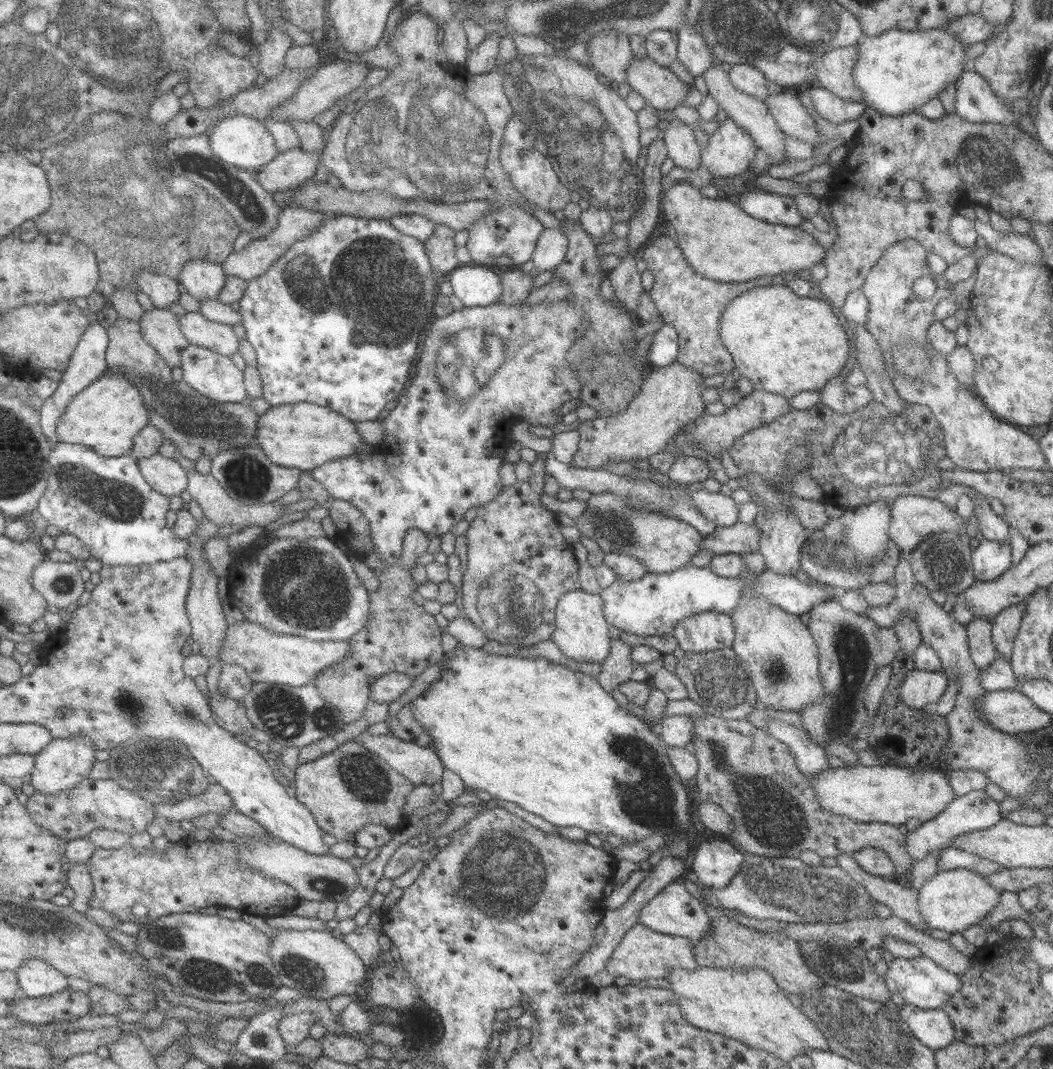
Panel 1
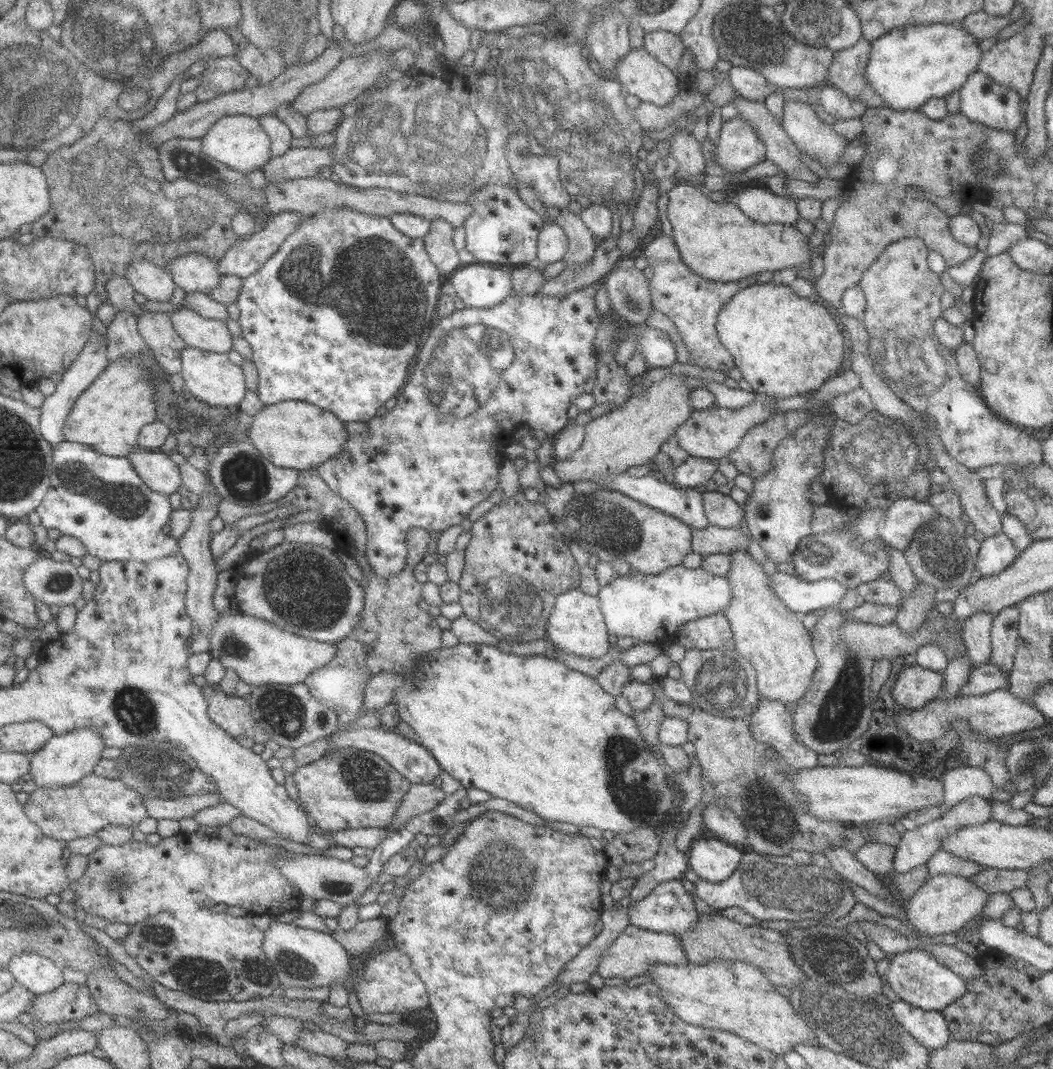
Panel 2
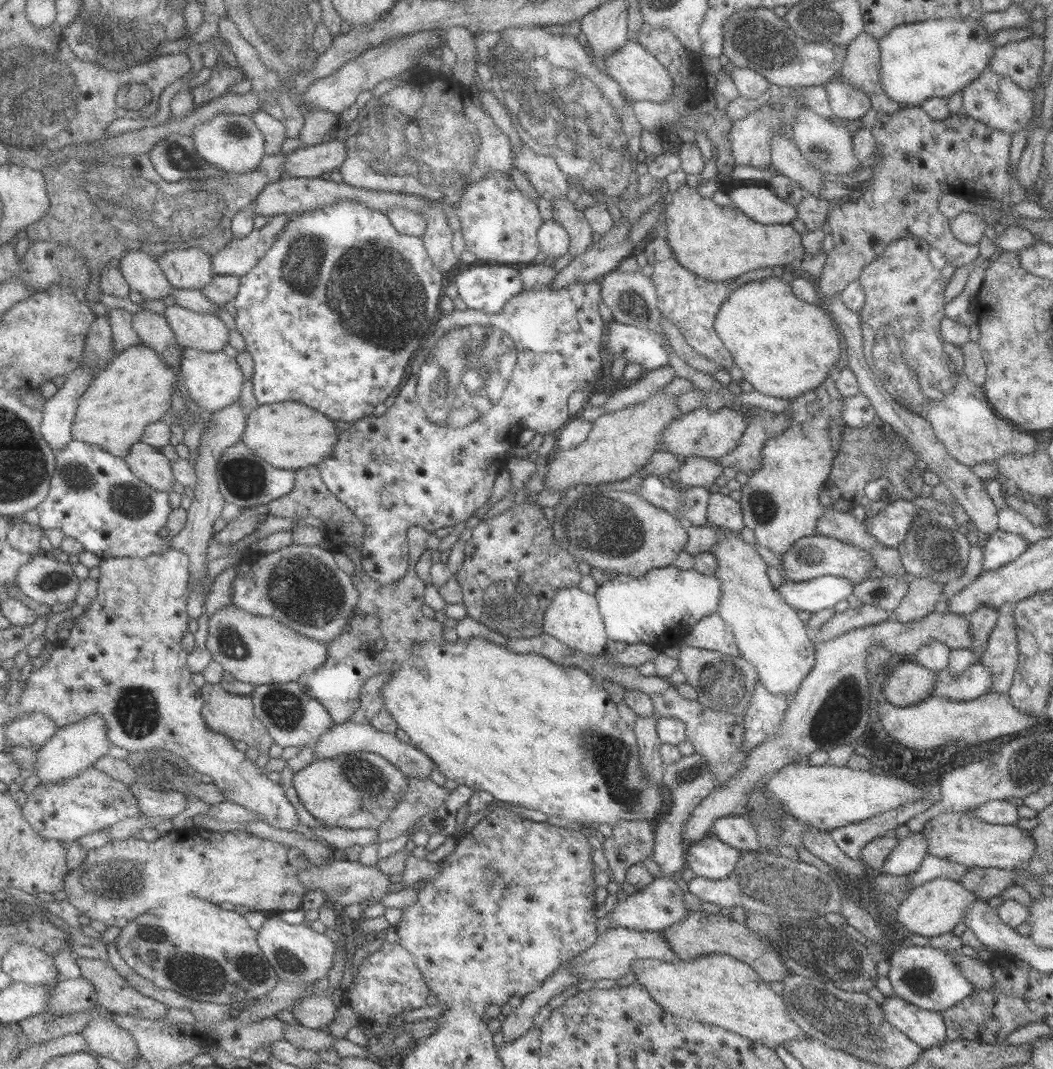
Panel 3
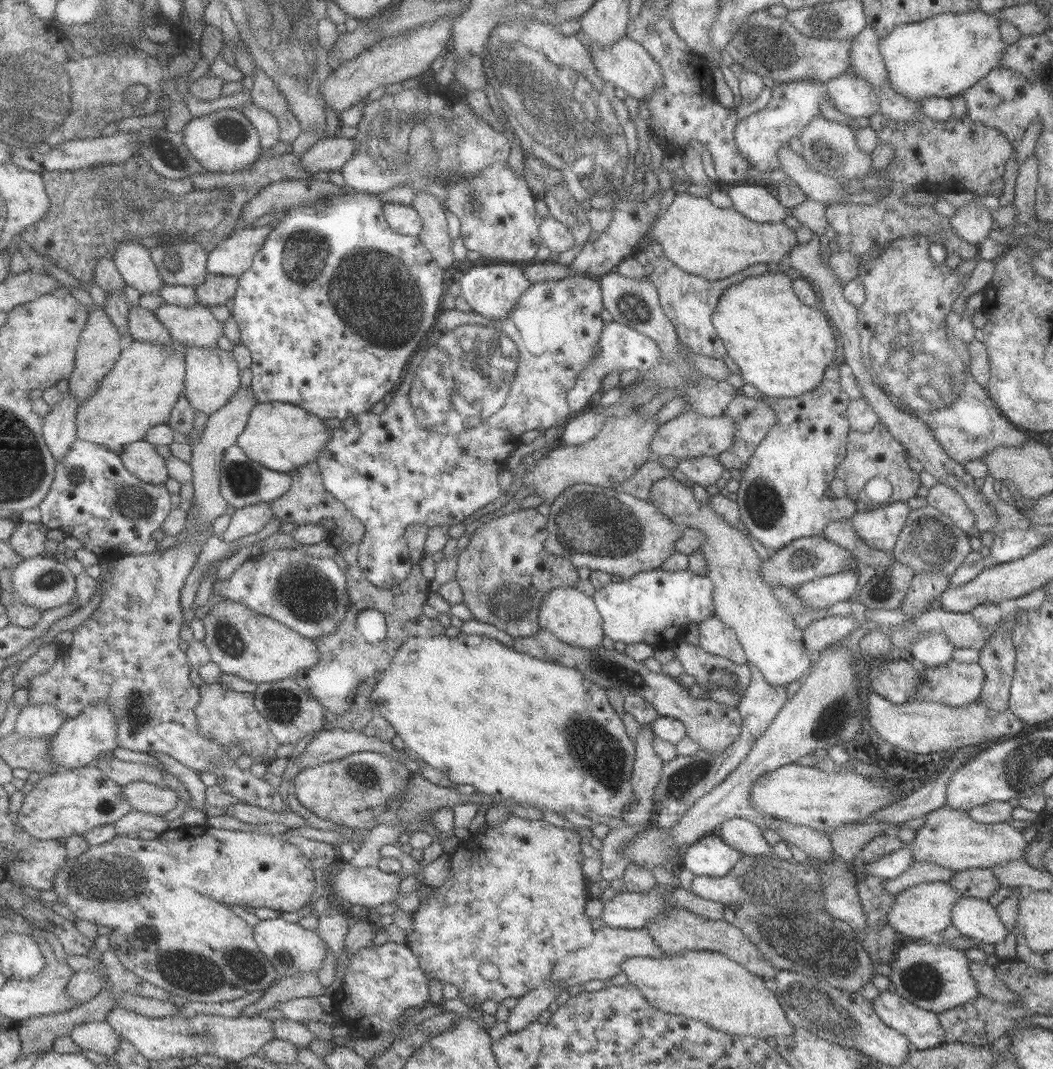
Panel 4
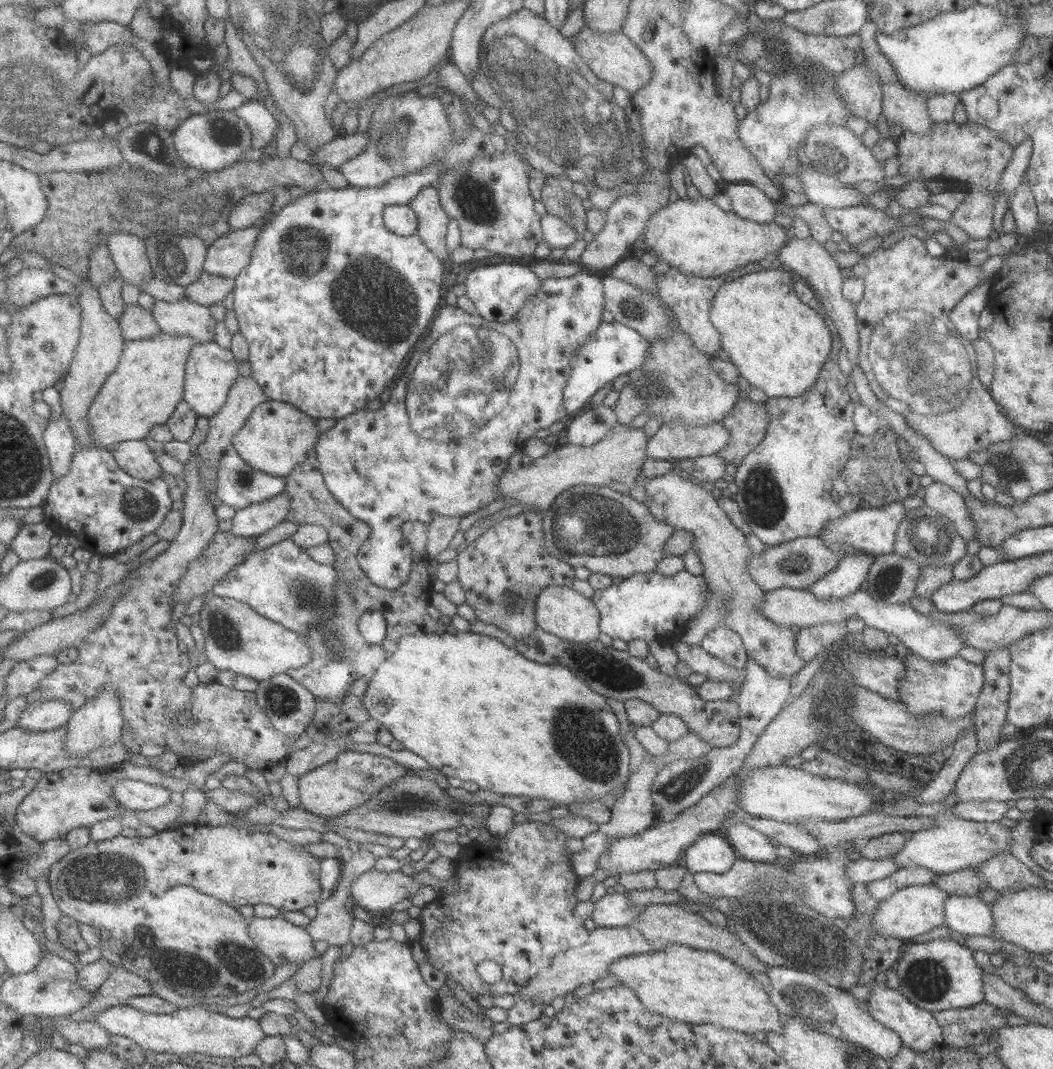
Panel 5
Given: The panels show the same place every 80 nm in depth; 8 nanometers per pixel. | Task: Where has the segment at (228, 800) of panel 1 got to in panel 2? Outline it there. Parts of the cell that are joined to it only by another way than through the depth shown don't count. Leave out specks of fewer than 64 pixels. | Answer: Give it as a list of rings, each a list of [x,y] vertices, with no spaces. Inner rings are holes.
[[[216,788],[202,795],[183,795],[170,799],[143,796],[148,816],[156,820],[193,818],[200,810],[225,801]]]

